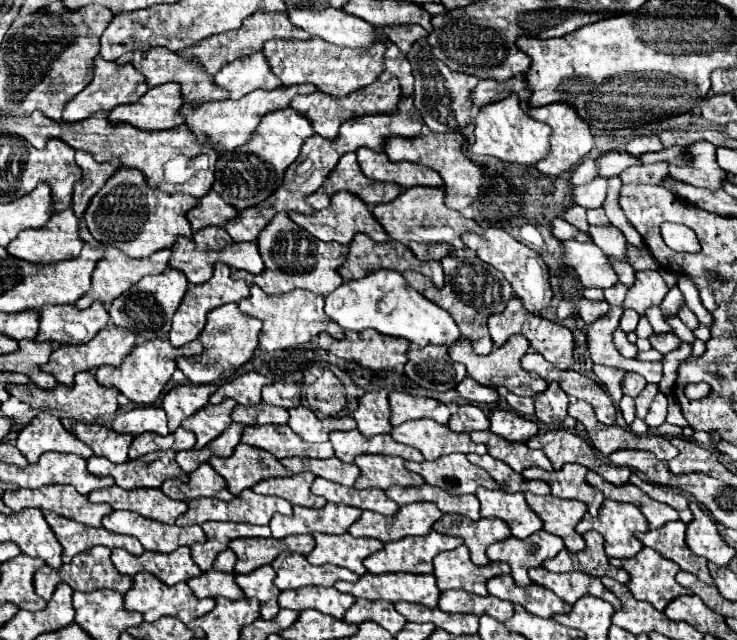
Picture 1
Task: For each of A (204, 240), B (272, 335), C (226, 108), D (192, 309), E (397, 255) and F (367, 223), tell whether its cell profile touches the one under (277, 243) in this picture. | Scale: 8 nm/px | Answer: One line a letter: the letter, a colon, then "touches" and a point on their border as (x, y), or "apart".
A: touches (261, 259)
B: touches (286, 292)
C: apart
D: touches (238, 279)
E: touches (339, 275)
F: touches (298, 225)

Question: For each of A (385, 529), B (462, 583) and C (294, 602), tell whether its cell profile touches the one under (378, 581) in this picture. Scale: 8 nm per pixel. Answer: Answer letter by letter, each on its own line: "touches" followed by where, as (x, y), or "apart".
A: apart
B: touches (435, 582)
C: touches (345, 592)

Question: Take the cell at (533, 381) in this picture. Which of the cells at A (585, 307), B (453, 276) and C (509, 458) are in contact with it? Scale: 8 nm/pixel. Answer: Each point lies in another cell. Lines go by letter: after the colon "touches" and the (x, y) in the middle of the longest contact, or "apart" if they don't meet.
A: apart
B: touches (474, 349)
C: apart

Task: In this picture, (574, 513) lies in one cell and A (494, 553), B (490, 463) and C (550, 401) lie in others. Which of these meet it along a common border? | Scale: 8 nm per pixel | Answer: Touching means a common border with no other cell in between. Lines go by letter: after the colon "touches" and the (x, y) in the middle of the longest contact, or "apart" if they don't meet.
A: touches (555, 535)
B: touches (536, 493)
C: apart

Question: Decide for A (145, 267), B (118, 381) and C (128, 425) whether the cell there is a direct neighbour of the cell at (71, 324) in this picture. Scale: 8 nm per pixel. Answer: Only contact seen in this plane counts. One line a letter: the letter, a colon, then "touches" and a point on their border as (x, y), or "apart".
A: touches (91, 304)
B: apart
C: apart

